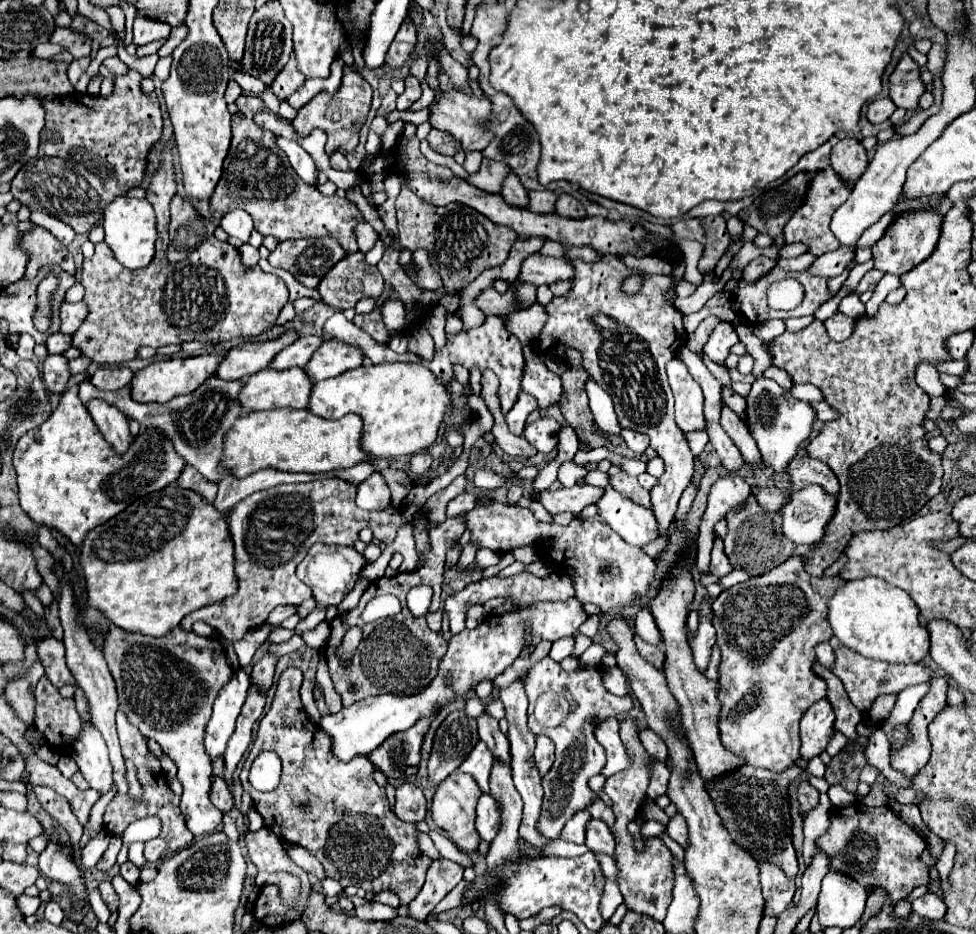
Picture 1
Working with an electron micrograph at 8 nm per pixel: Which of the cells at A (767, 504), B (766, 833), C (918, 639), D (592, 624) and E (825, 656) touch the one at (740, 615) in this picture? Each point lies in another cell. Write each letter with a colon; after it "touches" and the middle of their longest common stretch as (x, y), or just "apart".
A: apart
B: touches (767, 769)
C: touches (827, 609)
D: apart
E: touches (815, 647)

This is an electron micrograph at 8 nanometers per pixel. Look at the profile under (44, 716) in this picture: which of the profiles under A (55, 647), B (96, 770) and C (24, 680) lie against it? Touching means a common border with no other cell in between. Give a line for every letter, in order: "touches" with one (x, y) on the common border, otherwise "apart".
A: touches (51, 681)
B: touches (76, 736)
C: touches (35, 699)

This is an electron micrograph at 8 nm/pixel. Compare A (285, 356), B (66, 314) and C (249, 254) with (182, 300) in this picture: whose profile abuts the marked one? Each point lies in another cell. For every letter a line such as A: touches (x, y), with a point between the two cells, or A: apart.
A: apart
B: touches (85, 319)
C: touches (242, 262)

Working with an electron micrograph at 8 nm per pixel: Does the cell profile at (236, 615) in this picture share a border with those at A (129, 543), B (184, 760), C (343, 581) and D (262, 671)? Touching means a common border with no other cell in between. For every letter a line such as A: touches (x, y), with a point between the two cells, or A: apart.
A: touches (233, 570)
B: touches (183, 629)
C: touches (325, 544)
D: apart

